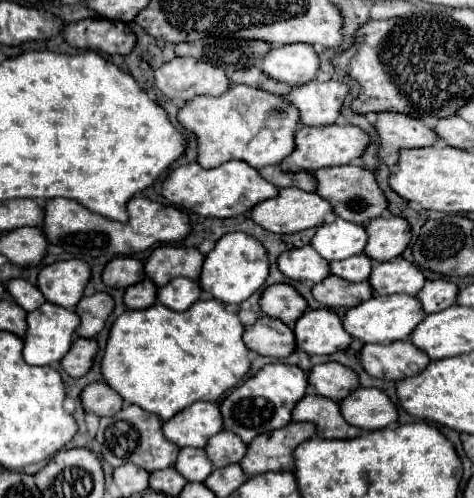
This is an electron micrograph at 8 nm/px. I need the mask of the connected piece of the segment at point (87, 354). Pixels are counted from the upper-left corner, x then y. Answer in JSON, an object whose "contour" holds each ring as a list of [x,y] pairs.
{"contour":[[[78,338],[70,352],[64,356],[62,360],[62,368],[68,376],[80,378],[84,374],[88,374],[88,370],[92,368],[92,362],[98,354],[98,342],[94,338]]]}

